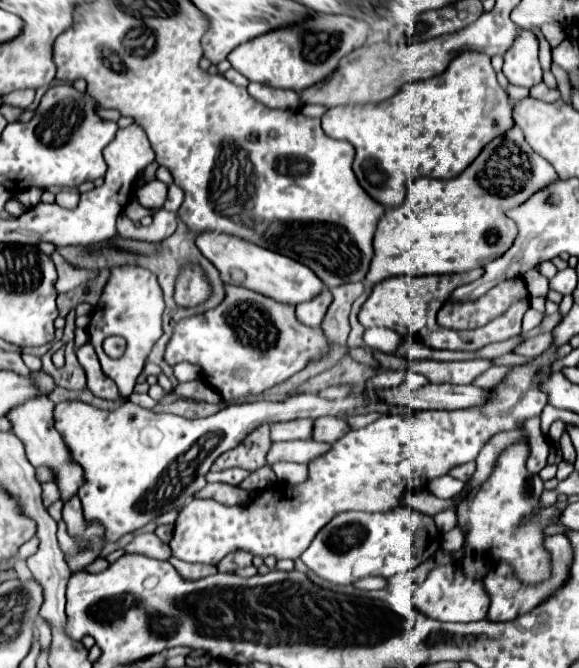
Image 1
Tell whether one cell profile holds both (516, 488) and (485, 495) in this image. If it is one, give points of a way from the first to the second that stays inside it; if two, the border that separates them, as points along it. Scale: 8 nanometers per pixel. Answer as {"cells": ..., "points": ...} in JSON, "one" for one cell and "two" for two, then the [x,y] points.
{"cells":"one","points":[[497,500]]}

